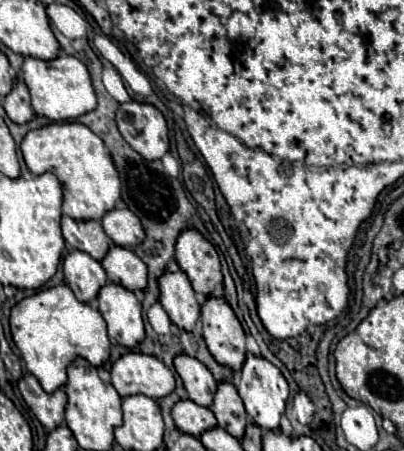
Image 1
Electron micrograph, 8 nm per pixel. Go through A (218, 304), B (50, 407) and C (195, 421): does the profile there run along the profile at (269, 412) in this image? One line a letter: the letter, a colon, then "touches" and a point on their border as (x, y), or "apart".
A: touches (243, 361)
B: apart
C: apart

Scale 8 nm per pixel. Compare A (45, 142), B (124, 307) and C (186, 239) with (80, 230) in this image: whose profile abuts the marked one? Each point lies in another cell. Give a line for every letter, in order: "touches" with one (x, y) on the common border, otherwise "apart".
A: touches (80, 218)
B: apart
C: apart

